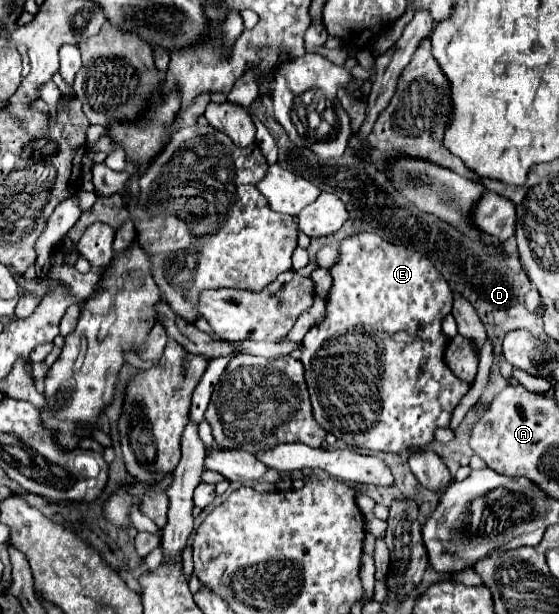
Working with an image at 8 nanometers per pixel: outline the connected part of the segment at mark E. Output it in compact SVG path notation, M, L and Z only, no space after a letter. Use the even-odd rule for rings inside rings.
M367 231L341 241L339 259L329 267L329 273L331 289L327 293L325 317L307 331L301 355L315 421L349 447L385 453L427 449L435 439L435 429L449 427L453 409L471 389L469 383L455 377L443 359L449 337L443 333L441 321L451 313L453 305L447 281L413 247L391 243ZM395 331L409 331L417 337L411 343L401 343L393 339Z

